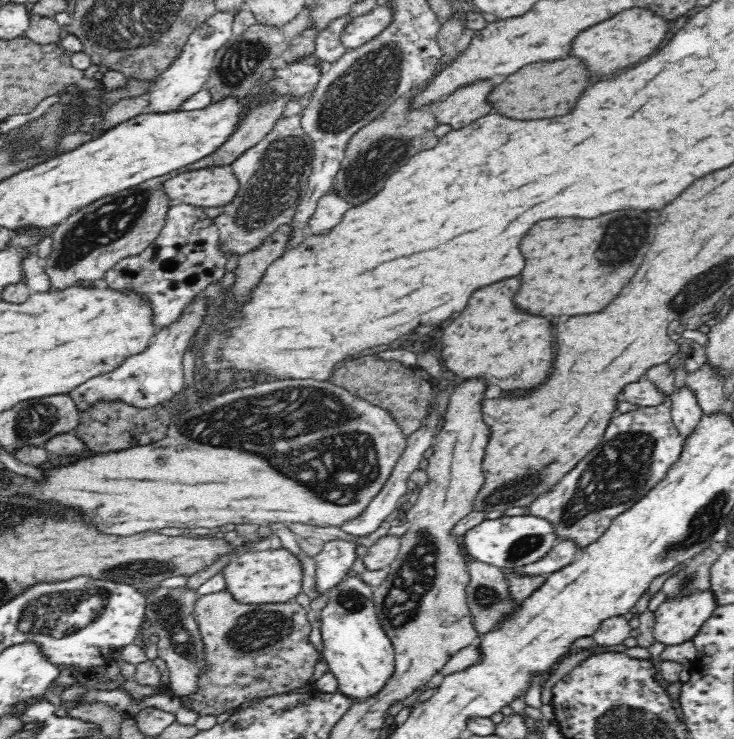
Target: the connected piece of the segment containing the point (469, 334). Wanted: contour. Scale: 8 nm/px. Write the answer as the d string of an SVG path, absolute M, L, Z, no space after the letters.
M512 276L506 280L500 280L498 284L490 284L486 288L476 290L462 316L458 316L444 332L442 336L442 359L445 366L452 372L456 372L462 378L470 376L482 376L488 384L498 384L502 390L518 390L518 388L532 388L548 378L552 368L552 328L550 322L540 316L528 316L528 312L520 310L514 304L514 294L520 288L520 276Z

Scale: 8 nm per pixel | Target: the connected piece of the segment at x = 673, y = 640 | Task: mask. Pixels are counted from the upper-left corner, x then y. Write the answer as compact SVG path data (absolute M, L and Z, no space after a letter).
M710 587L694 589L685 595L670 595L654 610L655 623L653 636L665 645L680 644L682 641L690 641L698 634L699 628L712 616L718 608L718 599Z

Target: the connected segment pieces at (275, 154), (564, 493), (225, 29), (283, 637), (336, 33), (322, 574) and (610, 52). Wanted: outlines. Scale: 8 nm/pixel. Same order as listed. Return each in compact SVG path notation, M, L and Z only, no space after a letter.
M300 114L279 119L264 139L246 151L231 165L234 175L240 179L240 190L230 204L222 207L223 213L214 218L214 223L216 223L220 235L220 247L228 255L232 252L243 255L250 249L256 248L268 233L283 224L292 223L298 210L298 204L305 196L309 178L312 174L313 148L311 138L301 127Z
M667 396L665 404L661 406L644 407L637 411L622 413L610 422L601 443L578 462L562 478L562 482L556 484L554 490L536 500L527 514L548 519L554 524L558 538L572 539L580 545L582 550L583 547L596 542L618 515L633 508L634 504L642 500L654 488L654 485L664 478L666 471L678 460L684 441L682 433L673 424L670 396Z
M216 11L210 20L204 22L200 28L195 28L178 56L167 69L154 78L152 89L146 95L148 101L146 112L154 114L168 114L168 112L182 111L182 104L188 98L200 92L210 76L216 51L224 46L232 34L232 21L235 16L226 12Z
M225 587L218 592L198 595L193 602L193 612L206 647L208 664L204 674L200 676L200 690L196 694L186 696L192 705L190 710L202 715L218 716L223 712L231 712L248 700L268 698L310 684L308 680L314 672L314 664L319 652L310 642L312 626L306 615L307 608L295 599L281 603L246 604L238 601Z
M340 16L328 22L328 24L319 30L314 43L314 55L320 57L320 61L326 67L329 63L340 60L342 55L348 51L348 48L342 43L342 35L344 28L352 21L352 16Z
M358 539L331 540L324 543L322 550L312 556L315 561L316 587L320 594L326 588L333 588L350 576L354 562L358 560Z
M640 6L630 8L626 12L620 12L614 18L582 32L582 36L578 36L578 40L574 42L574 54L580 56L588 64L592 74L594 72L598 72L598 74L616 72L624 66L632 66L632 64L640 62L642 58L646 58L654 50L658 50L660 44L666 40L668 30L670 30L670 24L660 14L648 8L640 8Z

